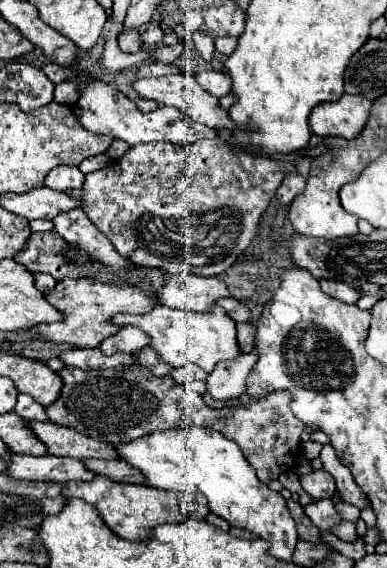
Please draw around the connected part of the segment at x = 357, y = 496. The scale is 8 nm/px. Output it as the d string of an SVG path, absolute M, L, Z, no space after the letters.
M324 444L322 446L322 452L320 452L320 460L324 464L324 470L332 474L332 478L336 480L336 488L338 488L338 494L344 502L350 502L354 506L358 506L360 510L370 506L368 498L364 496L364 492L356 486L354 478L352 478L352 472L338 460L332 444Z

